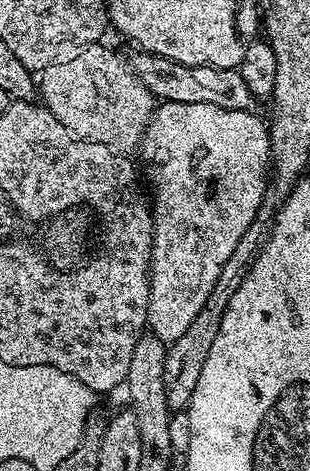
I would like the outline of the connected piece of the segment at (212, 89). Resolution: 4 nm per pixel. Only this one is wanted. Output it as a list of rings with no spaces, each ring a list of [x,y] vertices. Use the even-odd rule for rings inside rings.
[[[139,50],[130,55],[129,61],[135,75],[149,88],[156,99],[181,104],[217,104],[217,108],[251,110],[257,99],[249,92],[249,84],[239,75],[238,69],[226,70],[212,66],[186,66],[177,60]]]

